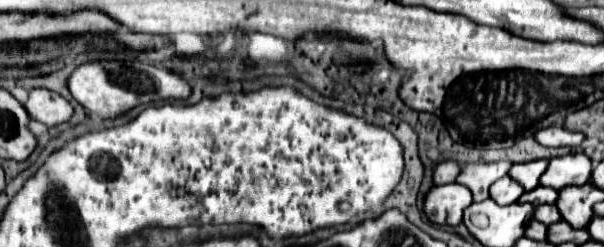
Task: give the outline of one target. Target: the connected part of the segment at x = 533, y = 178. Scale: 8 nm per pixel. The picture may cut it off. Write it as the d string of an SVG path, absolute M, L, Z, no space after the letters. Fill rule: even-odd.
M534 160L526 164L514 164L510 168L510 176L518 180L526 190L534 190L540 184L540 176L546 172L548 160Z

